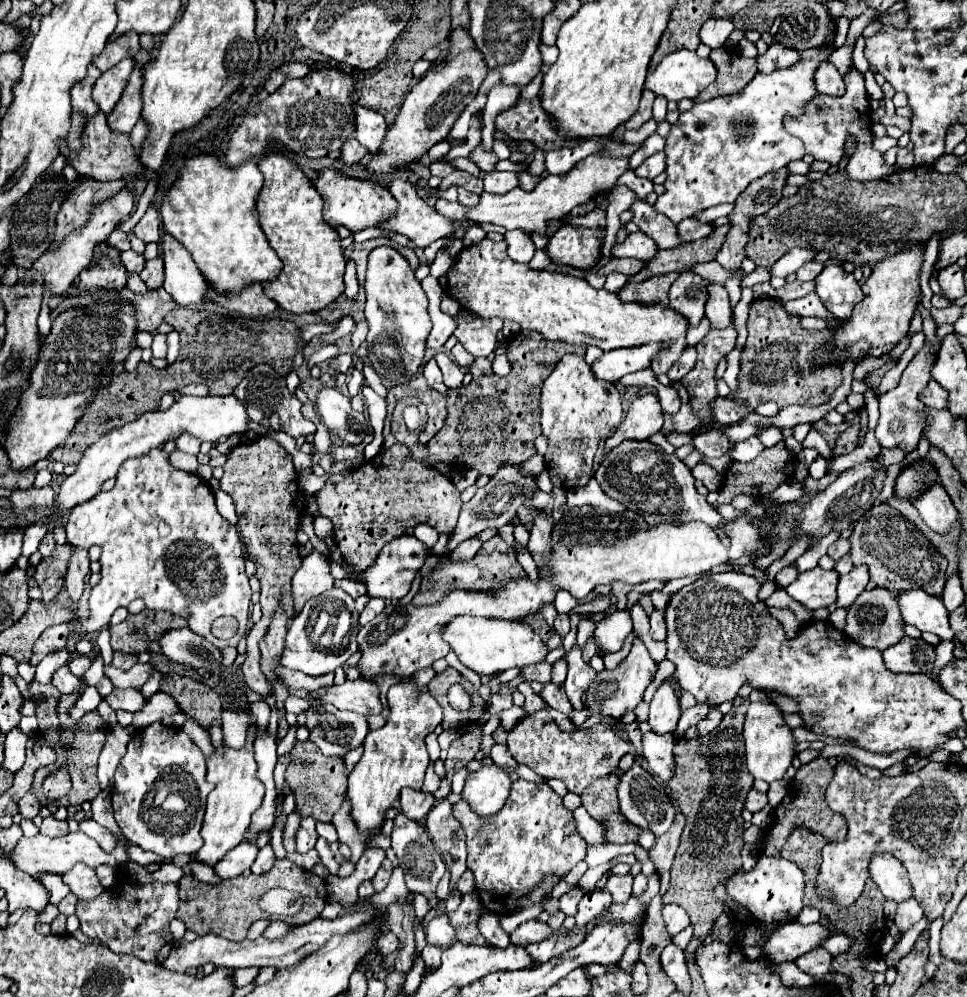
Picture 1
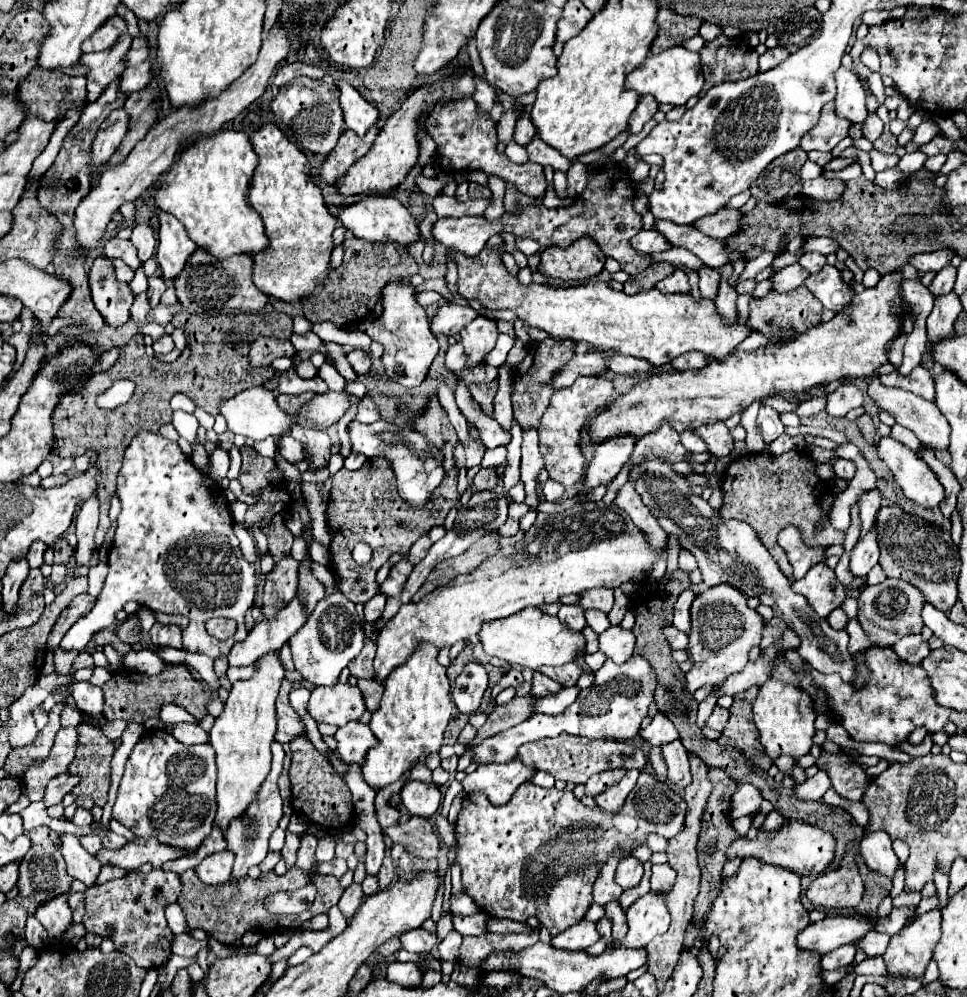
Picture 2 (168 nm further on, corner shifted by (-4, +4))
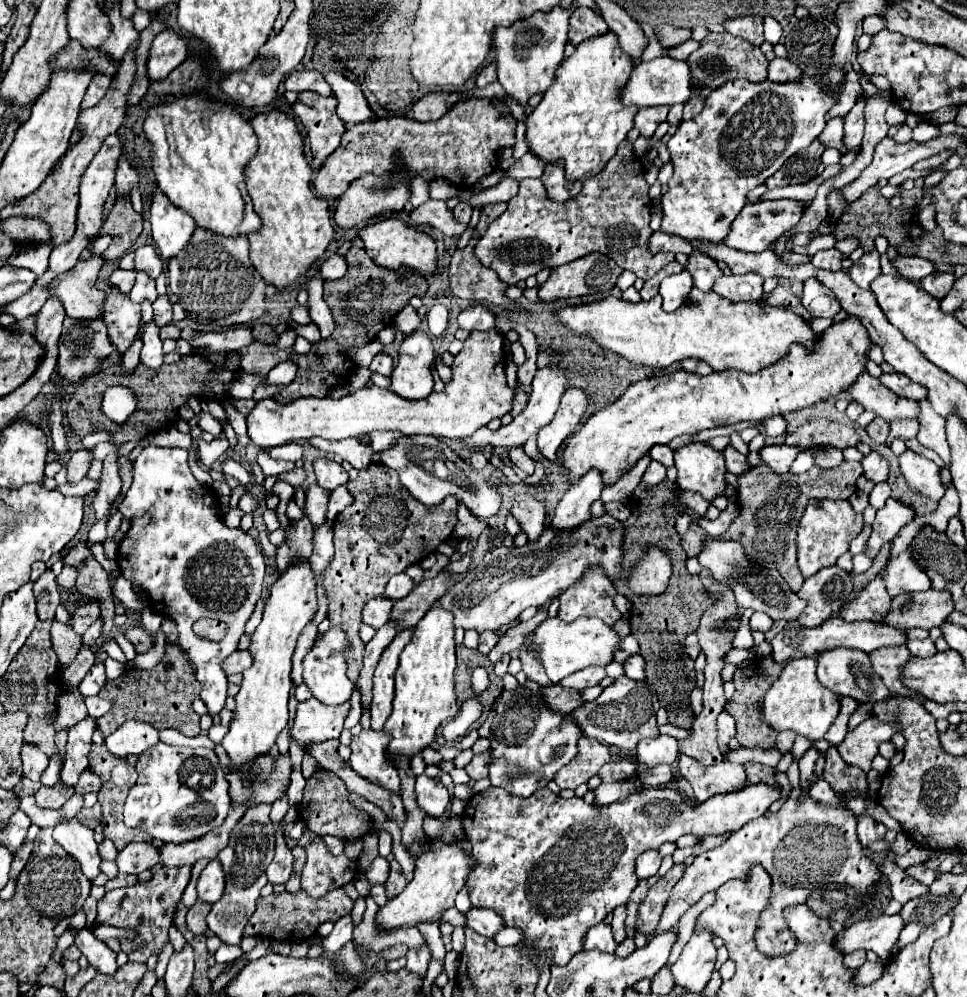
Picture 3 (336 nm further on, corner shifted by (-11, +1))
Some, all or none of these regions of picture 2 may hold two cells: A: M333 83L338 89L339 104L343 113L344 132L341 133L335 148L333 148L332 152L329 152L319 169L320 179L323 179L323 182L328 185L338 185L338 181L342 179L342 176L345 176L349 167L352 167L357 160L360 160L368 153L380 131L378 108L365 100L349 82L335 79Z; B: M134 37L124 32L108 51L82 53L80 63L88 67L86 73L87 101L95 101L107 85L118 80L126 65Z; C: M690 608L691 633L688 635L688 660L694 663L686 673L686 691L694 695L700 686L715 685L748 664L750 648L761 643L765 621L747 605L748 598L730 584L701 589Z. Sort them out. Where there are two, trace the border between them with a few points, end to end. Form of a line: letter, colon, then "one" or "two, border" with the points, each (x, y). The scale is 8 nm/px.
A: two, border (378, 125), (374, 124), (371, 126), (362, 136), (348, 128), (344, 129)
B: one
C: one

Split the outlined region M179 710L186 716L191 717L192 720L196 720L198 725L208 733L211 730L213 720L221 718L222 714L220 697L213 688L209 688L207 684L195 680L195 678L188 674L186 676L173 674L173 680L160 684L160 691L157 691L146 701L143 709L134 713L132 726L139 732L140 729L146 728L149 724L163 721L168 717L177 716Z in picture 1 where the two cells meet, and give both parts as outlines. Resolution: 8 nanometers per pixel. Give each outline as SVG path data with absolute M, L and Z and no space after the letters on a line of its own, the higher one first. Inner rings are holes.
M173 674L171 682L160 684L160 691L173 696L180 711L196 720L208 733L213 720L221 718L221 700L217 692L188 674Z
M157 691L146 701L143 709L134 713L132 726L139 732L140 729L146 728L149 724L177 716L179 710L173 696L169 696L163 691Z

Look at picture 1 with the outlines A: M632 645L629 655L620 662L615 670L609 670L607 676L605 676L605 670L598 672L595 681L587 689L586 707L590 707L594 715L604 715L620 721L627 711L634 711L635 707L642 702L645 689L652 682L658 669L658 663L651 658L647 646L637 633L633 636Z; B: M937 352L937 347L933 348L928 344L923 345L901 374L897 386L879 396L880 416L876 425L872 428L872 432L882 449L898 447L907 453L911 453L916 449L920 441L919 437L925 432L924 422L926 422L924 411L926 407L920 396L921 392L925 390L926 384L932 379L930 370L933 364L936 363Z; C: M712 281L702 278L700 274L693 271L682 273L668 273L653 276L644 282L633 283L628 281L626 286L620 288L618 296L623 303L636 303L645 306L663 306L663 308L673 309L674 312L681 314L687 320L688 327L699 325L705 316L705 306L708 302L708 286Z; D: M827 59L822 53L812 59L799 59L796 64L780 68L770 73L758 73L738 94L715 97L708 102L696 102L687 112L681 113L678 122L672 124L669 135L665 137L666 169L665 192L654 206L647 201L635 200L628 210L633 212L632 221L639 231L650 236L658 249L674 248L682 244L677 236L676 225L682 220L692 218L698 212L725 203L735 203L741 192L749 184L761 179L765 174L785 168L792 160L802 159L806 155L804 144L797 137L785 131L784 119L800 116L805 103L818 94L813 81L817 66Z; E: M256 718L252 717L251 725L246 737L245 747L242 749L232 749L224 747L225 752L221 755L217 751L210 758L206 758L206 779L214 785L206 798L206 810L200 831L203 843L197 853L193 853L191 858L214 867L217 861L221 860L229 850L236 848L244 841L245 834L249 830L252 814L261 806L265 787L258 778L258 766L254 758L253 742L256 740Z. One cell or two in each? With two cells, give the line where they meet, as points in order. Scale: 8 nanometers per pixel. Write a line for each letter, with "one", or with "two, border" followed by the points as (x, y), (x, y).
A: one
B: one
C: two, border (680, 273), (668, 289), (670, 307)
D: two, border (653, 207), (665, 215), (676, 224)
E: one

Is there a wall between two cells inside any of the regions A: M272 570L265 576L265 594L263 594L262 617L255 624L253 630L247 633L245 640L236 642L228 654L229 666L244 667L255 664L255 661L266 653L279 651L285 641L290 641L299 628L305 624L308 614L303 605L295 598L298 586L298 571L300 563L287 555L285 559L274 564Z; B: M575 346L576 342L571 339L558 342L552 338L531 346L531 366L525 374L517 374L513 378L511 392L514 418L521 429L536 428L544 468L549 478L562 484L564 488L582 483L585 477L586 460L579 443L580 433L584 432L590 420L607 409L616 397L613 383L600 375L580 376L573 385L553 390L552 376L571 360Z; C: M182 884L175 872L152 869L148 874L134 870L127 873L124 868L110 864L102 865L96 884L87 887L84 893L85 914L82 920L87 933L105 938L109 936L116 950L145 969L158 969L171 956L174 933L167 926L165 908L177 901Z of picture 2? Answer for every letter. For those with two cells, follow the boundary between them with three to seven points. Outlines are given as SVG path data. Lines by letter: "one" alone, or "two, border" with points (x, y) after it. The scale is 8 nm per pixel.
A: two, border (294, 598), (270, 619), (262, 617)
B: two, border (554, 391), (549, 398), (548, 405), (540, 416), (536, 429)
C: two, border (128, 873), (112, 879), (96, 884)

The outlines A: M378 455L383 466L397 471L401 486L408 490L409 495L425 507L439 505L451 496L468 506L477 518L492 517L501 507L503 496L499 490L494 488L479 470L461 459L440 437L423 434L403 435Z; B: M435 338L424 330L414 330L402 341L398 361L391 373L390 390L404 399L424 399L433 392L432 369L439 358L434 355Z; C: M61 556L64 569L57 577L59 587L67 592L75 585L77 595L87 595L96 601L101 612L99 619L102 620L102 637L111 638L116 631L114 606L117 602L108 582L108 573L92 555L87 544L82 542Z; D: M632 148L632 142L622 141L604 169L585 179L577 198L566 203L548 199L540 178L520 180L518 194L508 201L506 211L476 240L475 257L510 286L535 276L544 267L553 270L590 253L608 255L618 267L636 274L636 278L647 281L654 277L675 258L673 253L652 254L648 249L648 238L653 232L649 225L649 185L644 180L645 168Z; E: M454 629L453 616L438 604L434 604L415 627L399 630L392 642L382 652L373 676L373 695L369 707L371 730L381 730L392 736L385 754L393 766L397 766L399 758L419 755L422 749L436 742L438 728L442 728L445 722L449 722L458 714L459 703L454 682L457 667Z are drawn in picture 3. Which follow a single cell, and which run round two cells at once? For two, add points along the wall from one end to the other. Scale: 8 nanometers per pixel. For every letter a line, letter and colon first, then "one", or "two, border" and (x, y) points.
A: one
B: one
C: two, border (64, 566), (68, 564), (75, 569), (75, 584)
D: one
E: two, border (415, 627), (411, 638), (399, 654), (399, 662), (394, 673), (391, 710), (381, 730)

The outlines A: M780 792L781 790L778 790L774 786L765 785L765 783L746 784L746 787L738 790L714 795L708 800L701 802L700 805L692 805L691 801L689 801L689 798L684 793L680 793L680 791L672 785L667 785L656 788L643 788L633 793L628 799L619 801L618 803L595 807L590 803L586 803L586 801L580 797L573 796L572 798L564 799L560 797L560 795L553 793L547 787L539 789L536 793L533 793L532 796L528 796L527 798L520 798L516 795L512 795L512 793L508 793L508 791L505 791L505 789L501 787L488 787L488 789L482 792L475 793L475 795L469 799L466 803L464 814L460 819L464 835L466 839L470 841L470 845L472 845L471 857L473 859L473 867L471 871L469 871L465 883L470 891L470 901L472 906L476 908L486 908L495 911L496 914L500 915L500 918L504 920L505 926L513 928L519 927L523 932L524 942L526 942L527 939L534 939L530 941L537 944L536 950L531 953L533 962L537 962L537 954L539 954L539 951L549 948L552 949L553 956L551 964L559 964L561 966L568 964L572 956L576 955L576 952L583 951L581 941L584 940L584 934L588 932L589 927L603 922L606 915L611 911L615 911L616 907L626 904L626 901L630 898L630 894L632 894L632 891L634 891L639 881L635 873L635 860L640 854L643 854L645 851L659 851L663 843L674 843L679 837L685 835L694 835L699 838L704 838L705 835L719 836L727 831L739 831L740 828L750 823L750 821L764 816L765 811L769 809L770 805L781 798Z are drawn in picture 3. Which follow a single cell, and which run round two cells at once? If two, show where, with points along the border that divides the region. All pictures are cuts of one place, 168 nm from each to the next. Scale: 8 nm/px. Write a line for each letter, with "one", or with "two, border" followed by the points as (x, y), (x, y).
A: one

